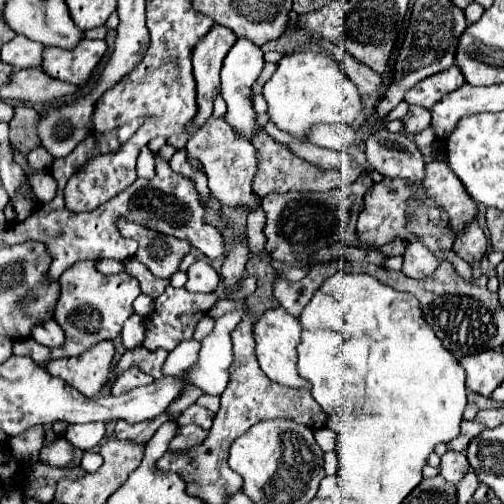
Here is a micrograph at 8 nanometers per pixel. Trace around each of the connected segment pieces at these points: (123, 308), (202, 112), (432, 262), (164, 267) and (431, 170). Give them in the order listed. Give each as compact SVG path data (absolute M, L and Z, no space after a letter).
M80 261L74 263L70 269L66 269L60 277L60 299L54 309L54 321L66 331L66 343L64 347L58 349L48 349L40 347L34 339L22 339L14 341L16 349L14 355L26 355L32 357L38 365L44 365L48 359L62 359L70 355L80 355L82 351L90 349L98 341L112 341L120 335L124 321L134 313L132 301L142 293L138 287L138 281L130 277L128 273L118 273L118 275L102 275L96 271L94 263L90 261Z
M214 25L214 27L210 29L210 33L208 33L206 37L202 37L202 39L198 41L198 45L194 47L194 51L192 51L192 65L194 65L194 79L196 79L196 103L198 103L198 113L196 113L196 119L192 119L192 123L188 123L188 131L182 131L180 135L172 135L172 137L168 139L170 145L182 149L182 147L188 143L190 135L192 135L196 129L200 129L200 127L210 119L214 99L216 99L216 95L220 93L220 67L222 67L222 61L224 61L224 57L228 55L228 51L230 51L230 47L232 47L234 43L236 43L236 35L234 35L232 31L228 31L226 27Z
M412 241L412 243L406 243L406 251L402 255L404 263L402 263L402 273L408 275L408 277L414 277L414 279L420 279L420 277L426 277L430 273L436 271L438 267L438 259L428 251L424 249L422 243L418 241Z
M122 219L118 223L118 227L120 227L120 233L124 237L132 237L140 243L138 253L134 257L140 263L144 263L152 271L152 275L156 275L156 277L170 279L178 271L180 261L190 251L188 241L168 237L168 235L162 235L162 233L154 233L146 227L136 225L136 223Z
M434 159L426 163L424 187L428 195L444 211L448 211L454 233L458 233L470 219L476 217L476 203L464 191L464 185L460 183L460 179L452 175L452 169L448 167L446 161Z

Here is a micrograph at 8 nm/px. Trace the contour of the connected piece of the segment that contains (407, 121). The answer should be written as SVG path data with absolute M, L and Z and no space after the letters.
M410 107L408 113L402 117L402 125L406 133L420 133L422 129L426 129L430 123L430 111L424 107Z

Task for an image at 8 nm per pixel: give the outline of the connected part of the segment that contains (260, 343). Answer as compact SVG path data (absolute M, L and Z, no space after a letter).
M274 307L260 315L254 326L254 341L256 341L256 357L260 363L260 369L272 381L286 387L310 387L310 383L304 381L296 369L296 359L298 359L296 347L300 343L300 323L284 307Z

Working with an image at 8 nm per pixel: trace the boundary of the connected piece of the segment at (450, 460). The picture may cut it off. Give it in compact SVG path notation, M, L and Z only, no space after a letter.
M446 451L442 455L442 463L440 463L440 475L448 481L448 483L458 483L470 469L470 463L466 459L464 453L456 453L456 451Z

